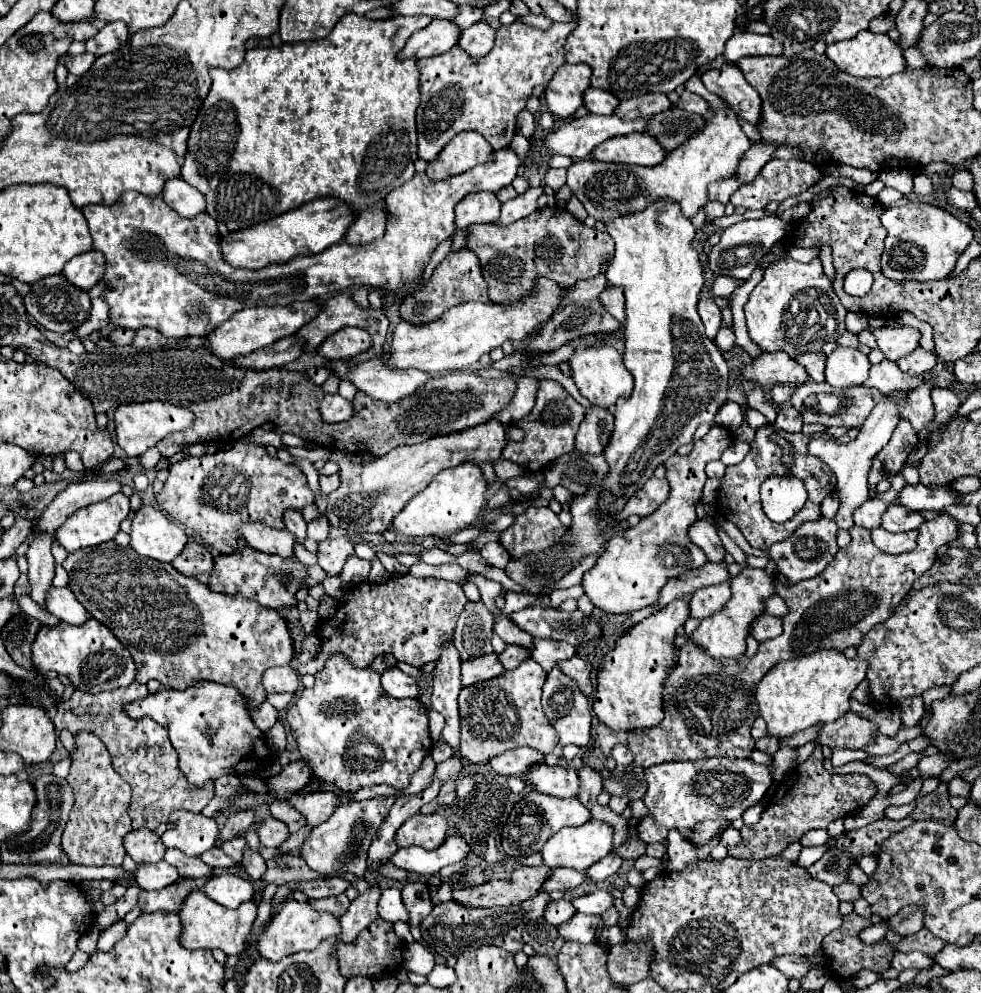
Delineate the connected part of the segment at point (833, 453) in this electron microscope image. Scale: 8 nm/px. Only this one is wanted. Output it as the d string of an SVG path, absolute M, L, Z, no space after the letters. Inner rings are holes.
M905 390L905 394L887 394L885 400L881 400L873 412L869 414L869 418L865 420L865 424L861 426L861 432L857 434L855 440L851 440L849 444L837 444L835 440L825 440L825 438L813 438L809 442L809 454L819 456L825 464L831 466L831 470L837 476L837 496L839 496L839 510L835 514L835 522L839 528L849 530L853 526L853 510L859 508L865 500L869 500L869 484L867 484L867 474L871 470L871 460L875 458L875 454L889 442L895 426L899 424L901 416L901 406L905 406L907 396L911 390Z

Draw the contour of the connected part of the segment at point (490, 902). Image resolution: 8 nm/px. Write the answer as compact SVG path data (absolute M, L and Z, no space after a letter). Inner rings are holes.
M521 866L509 880L489 880L473 888L453 890L453 900L463 906L511 906L527 898L533 898L541 884L547 880L551 868L547 866Z

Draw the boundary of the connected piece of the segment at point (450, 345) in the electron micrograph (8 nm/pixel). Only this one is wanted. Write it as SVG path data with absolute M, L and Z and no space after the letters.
M549 278L537 280L537 290L533 298L523 298L517 304L459 304L449 308L441 318L429 324L413 326L409 322L399 322L393 332L393 346L387 352L387 364L397 368L417 368L429 374L443 374L453 370L469 370L479 362L483 354L501 346L505 340L525 340L535 328L539 328L557 308L559 298L565 290L559 288Z

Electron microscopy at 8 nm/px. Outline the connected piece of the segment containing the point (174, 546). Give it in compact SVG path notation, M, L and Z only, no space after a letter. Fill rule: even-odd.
M141 506L137 510L131 528L131 546L137 554L159 562L173 562L187 542L185 530L159 508Z

